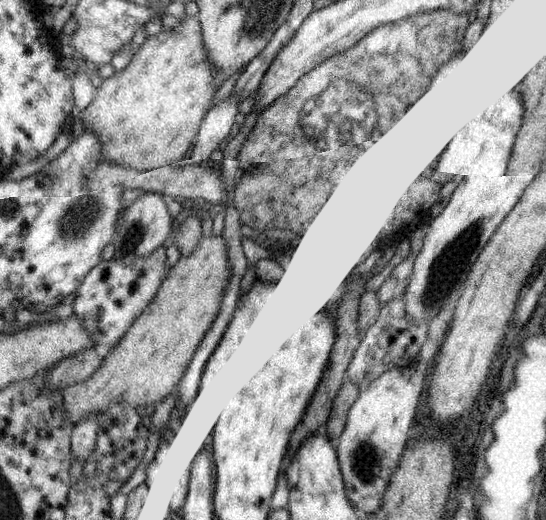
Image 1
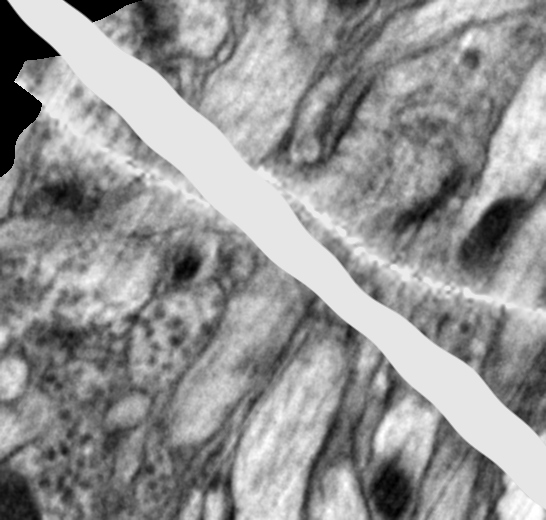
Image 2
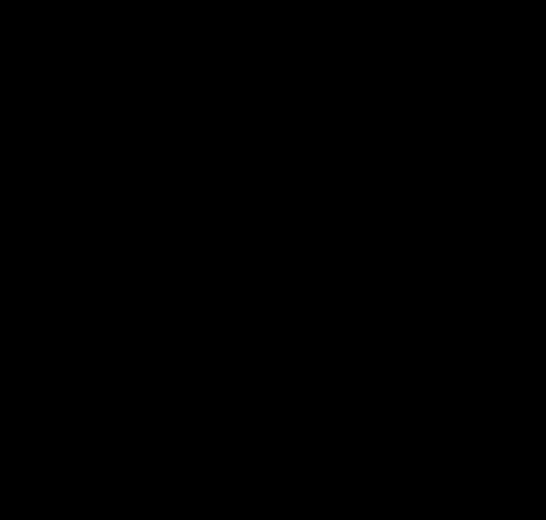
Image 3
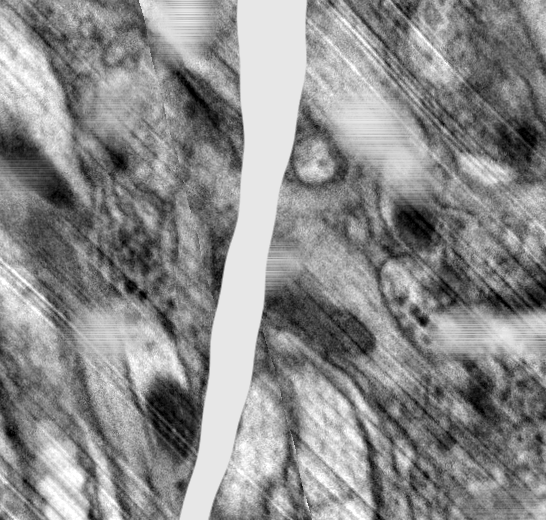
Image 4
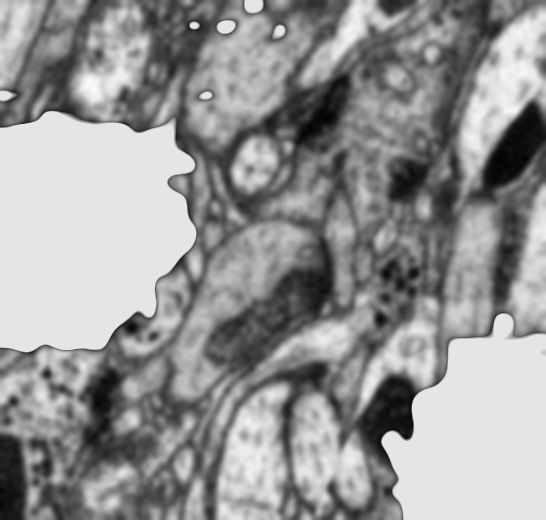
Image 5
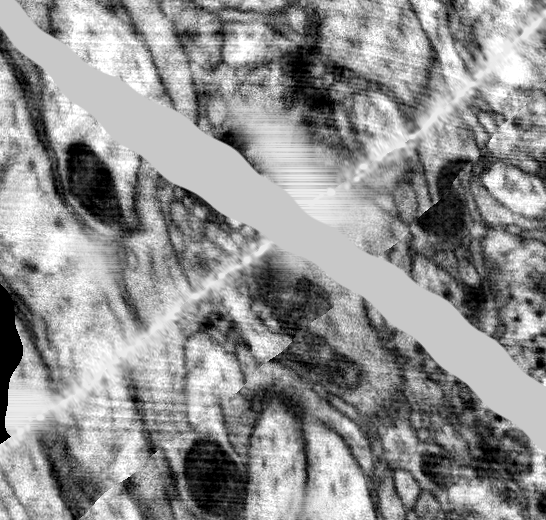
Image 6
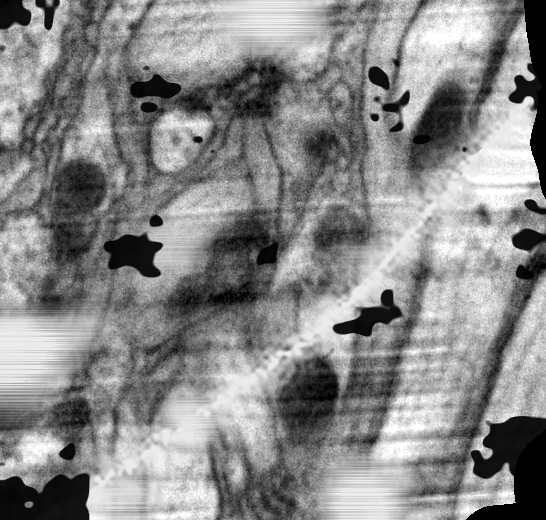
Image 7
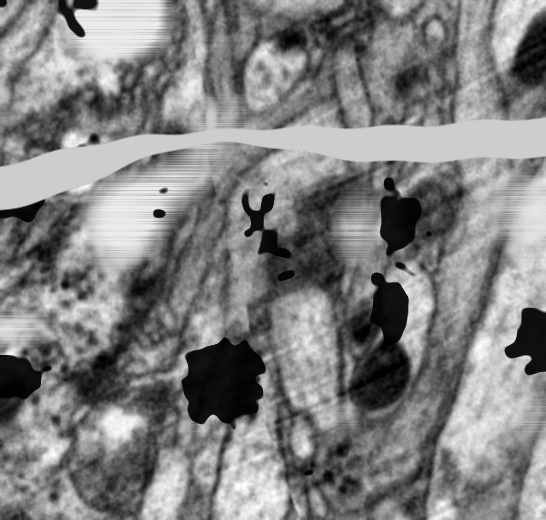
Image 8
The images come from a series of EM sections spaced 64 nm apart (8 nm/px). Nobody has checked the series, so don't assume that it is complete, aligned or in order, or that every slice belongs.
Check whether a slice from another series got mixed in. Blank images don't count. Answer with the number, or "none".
none

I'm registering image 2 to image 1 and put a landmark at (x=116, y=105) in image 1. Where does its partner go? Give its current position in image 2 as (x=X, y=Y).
(x=216, y=98)

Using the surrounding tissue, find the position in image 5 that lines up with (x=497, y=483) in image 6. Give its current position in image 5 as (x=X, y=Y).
(x=91, y=461)

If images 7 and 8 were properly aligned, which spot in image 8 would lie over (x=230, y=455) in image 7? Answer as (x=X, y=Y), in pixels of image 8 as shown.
(x=298, y=432)

